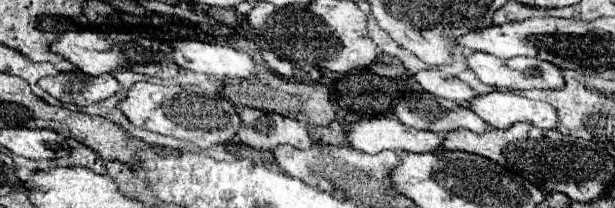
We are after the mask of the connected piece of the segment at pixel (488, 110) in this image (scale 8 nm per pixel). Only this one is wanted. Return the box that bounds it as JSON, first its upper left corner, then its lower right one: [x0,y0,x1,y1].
[470,91,558,129]

